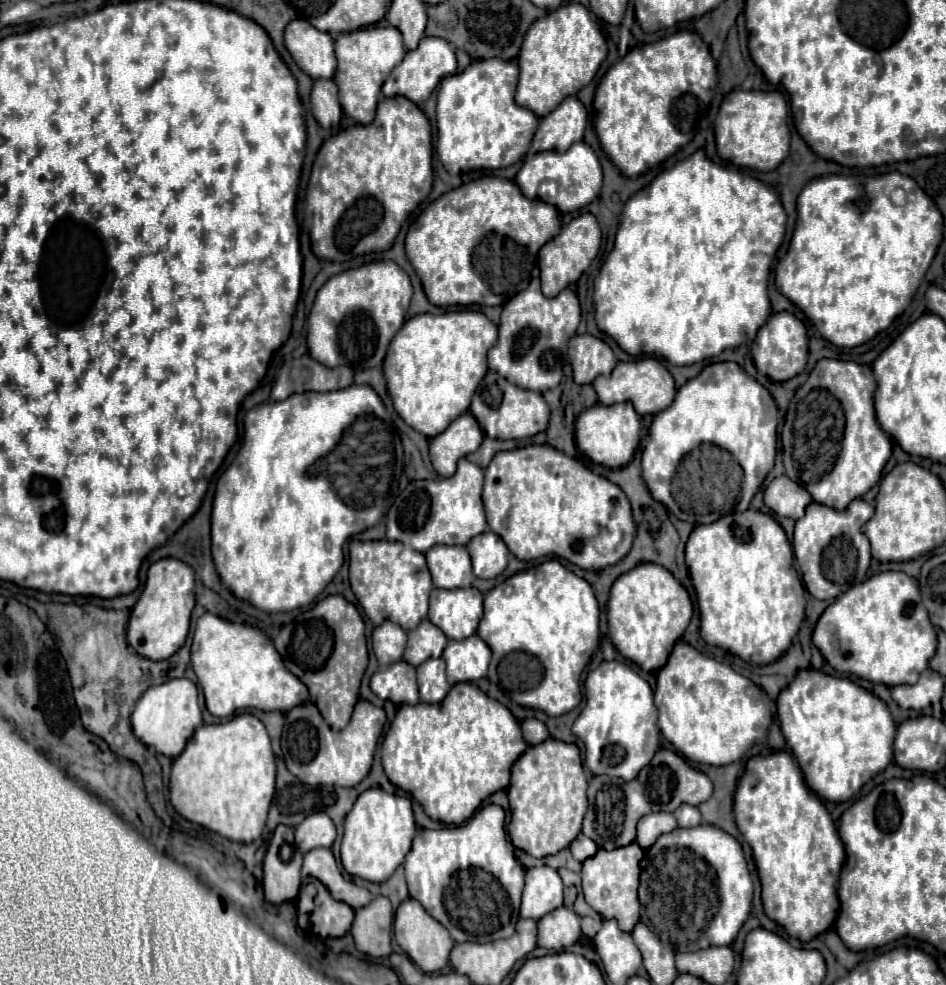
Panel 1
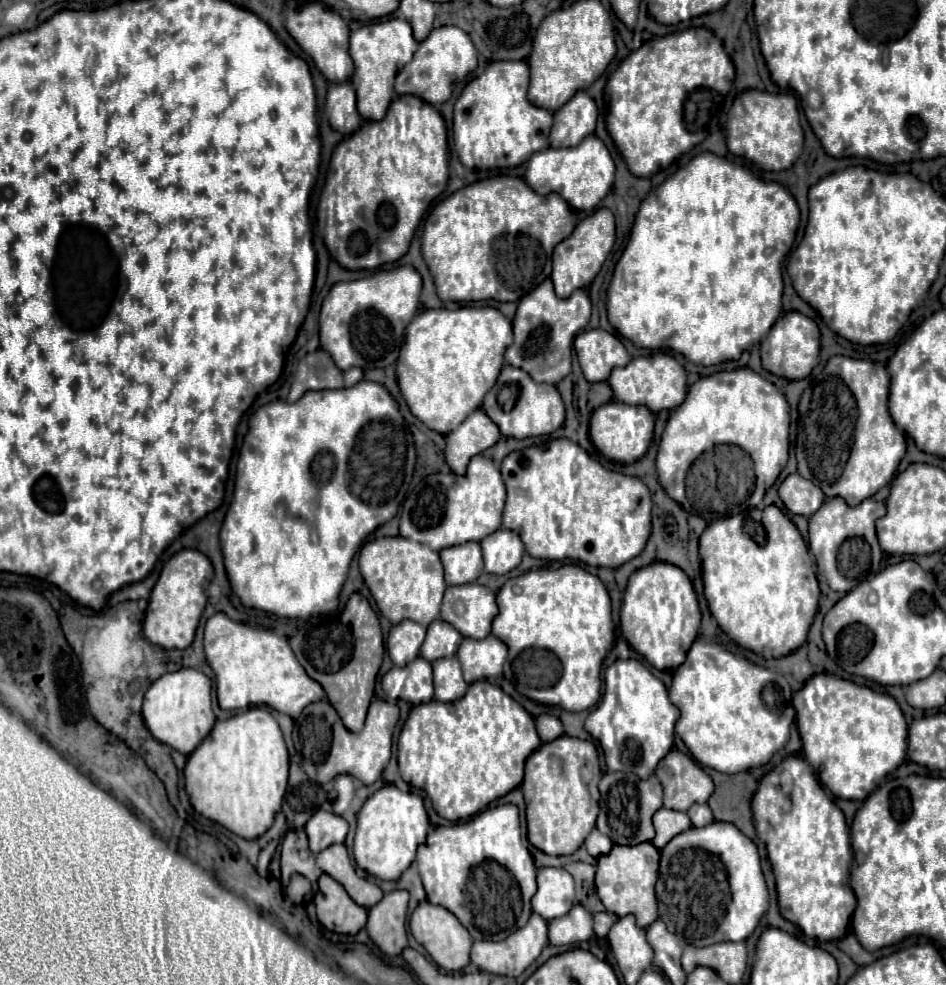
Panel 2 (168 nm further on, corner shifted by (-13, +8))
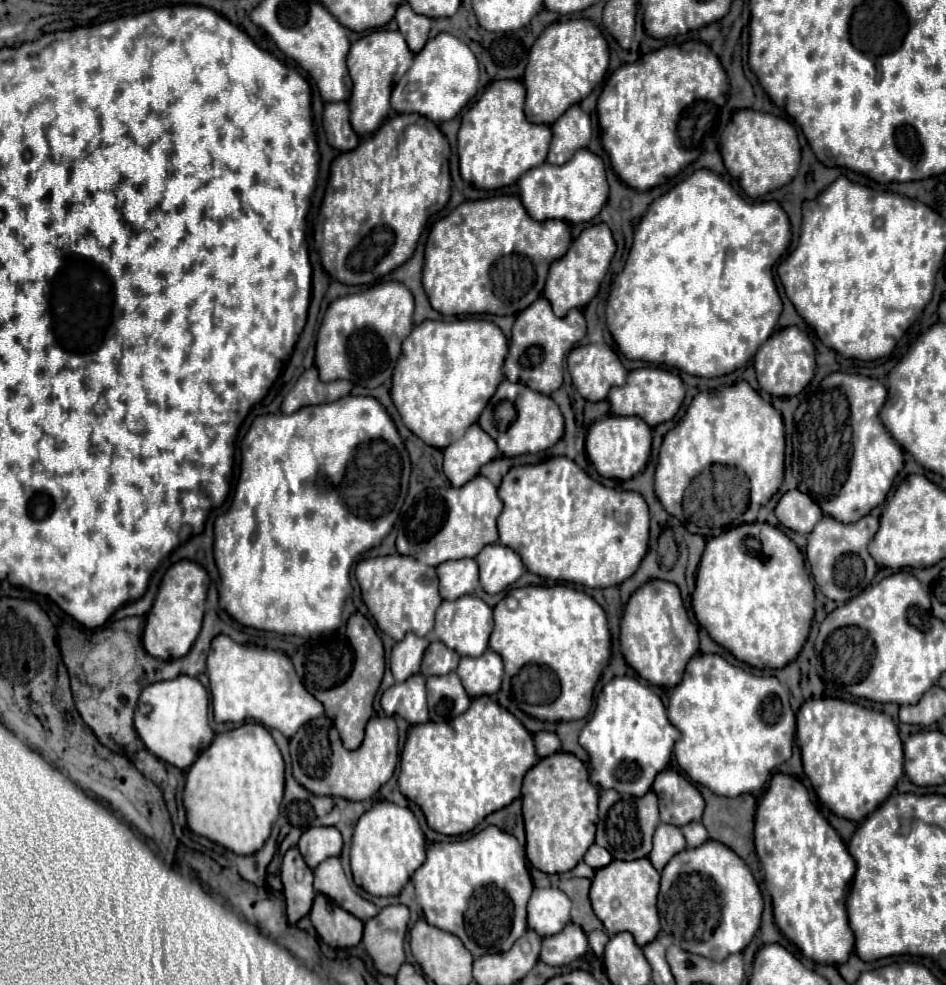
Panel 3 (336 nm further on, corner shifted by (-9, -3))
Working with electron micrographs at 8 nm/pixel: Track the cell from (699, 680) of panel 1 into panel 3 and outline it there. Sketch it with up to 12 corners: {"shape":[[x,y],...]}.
{"shape":[[695,654],[669,694],[675,758],[717,796],[791,758],[775,676]]}

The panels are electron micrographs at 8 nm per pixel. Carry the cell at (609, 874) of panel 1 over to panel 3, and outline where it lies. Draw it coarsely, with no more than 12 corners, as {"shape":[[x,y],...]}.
{"shape":[[647,858],[595,872],[589,900],[607,934],[657,938],[659,872]]}

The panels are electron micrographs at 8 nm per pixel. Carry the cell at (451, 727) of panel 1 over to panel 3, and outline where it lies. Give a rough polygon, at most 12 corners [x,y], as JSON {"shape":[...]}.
{"shape":[[489,696],[411,726],[397,784],[431,830],[471,832],[539,756]]}

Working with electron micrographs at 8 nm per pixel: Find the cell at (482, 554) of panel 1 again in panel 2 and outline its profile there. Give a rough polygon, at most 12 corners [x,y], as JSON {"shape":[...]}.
{"shape":[[499,529],[481,541],[485,571],[505,575],[523,557],[517,533]]}

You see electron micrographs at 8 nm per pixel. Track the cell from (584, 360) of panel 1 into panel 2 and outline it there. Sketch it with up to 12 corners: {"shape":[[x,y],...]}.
{"shape":[[585,329],[575,353],[587,381],[607,381],[631,361],[623,343]]}

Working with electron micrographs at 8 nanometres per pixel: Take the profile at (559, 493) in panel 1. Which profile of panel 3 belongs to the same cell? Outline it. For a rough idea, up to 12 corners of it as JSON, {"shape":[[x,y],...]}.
{"shape":[[573,460],[511,468],[499,542],[525,568],[619,586],[649,544],[637,492]]}

